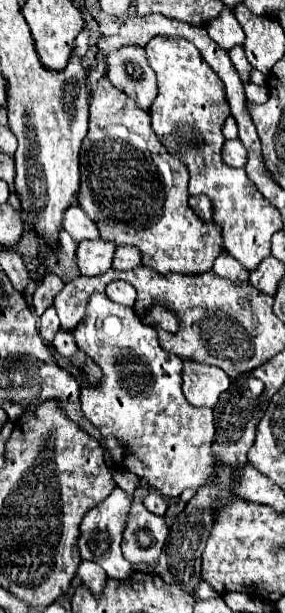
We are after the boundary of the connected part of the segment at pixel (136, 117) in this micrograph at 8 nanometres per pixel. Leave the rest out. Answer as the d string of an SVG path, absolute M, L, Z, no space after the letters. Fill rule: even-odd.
M101 77L97 81L95 89L93 89L93 97L91 97L91 105L89 105L89 131L87 131L87 137L85 137L83 147L81 147L81 191L79 191L79 197L77 197L79 207L97 223L97 227L101 231L101 239L113 241L115 245L133 245L133 247L139 247L139 251L141 251L141 265L157 271L159 275L209 271L213 267L215 257L223 251L221 231L219 231L219 227L213 221L205 221L205 219L197 217L197 213L189 207L189 203L187 203L187 199L189 199L187 183L189 183L189 171L187 171L185 163L179 161L179 157L175 157L175 155L171 155L171 153L165 151L161 139L155 135L155 131L151 127L149 113L143 111L143 109L139 109L137 103L133 103L133 99L129 95L123 95L123 91L115 89L107 77Z

